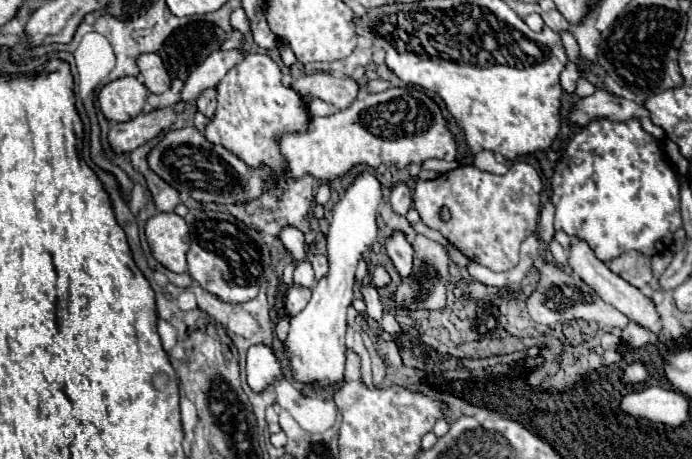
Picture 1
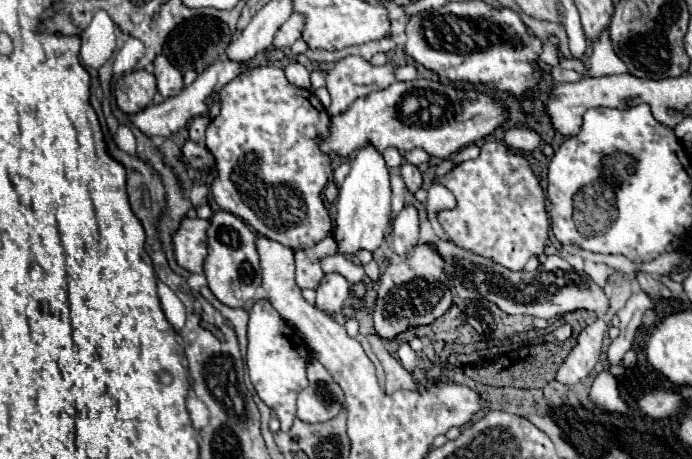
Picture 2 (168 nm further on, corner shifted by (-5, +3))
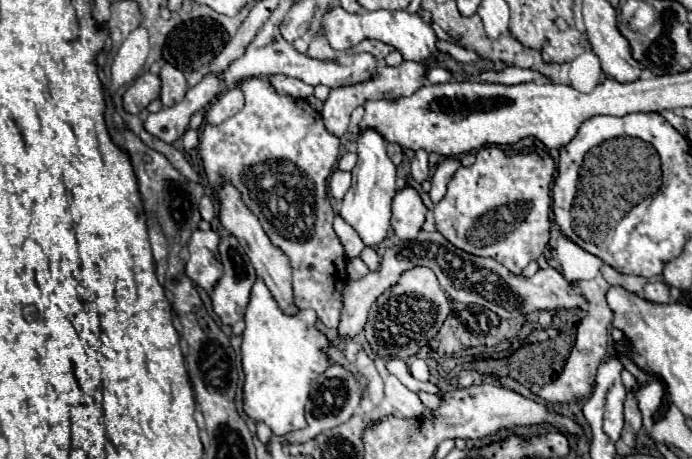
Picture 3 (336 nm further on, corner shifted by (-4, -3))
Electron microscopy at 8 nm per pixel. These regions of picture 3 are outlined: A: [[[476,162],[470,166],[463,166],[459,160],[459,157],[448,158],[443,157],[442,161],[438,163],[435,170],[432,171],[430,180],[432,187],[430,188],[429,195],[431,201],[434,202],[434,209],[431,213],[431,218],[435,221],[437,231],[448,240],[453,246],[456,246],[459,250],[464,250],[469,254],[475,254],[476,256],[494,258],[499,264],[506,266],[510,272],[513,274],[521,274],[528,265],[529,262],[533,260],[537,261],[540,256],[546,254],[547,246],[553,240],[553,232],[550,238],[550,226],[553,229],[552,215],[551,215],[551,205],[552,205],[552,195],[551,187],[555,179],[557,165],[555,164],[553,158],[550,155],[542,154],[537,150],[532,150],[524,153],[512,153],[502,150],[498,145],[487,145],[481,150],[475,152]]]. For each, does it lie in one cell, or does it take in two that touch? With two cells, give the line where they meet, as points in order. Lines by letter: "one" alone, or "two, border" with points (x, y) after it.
A: two, border (461, 165), (449, 179), (443, 196), (434, 205)

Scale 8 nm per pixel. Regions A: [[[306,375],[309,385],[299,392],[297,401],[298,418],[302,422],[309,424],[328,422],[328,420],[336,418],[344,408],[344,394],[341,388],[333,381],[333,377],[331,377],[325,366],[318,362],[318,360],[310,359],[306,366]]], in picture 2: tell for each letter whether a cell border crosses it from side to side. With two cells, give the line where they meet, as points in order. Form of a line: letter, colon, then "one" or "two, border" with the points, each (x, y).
A: one

